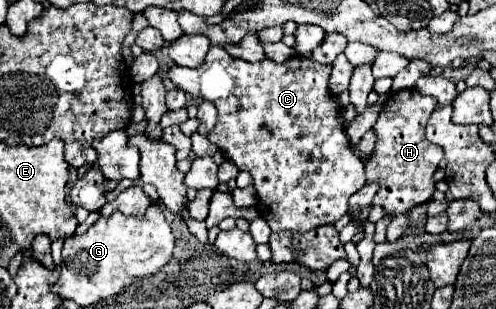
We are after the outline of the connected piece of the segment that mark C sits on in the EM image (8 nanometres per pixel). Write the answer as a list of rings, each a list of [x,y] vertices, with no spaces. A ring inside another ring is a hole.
[[[212,47],[200,69],[180,65],[172,65],[168,69],[168,79],[178,89],[196,99],[210,101],[218,109],[218,123],[208,139],[218,145],[240,171],[248,171],[252,175],[252,183],[258,193],[256,207],[272,231],[304,233],[318,225],[338,221],[348,213],[348,199],[366,183],[364,165],[354,155],[344,133],[342,111],[328,89],[328,77],[328,65],[320,65],[306,57],[292,57],[280,65],[270,59],[248,63],[230,57],[222,47]]]

